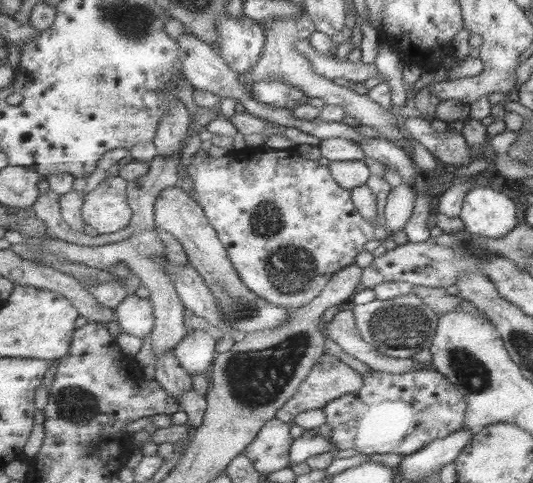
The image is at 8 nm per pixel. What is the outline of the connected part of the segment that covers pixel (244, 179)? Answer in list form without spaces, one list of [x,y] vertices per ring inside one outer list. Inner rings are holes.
[[[265,145],[245,147],[219,158],[213,158],[207,150],[199,148],[188,172],[195,184],[193,198],[204,207],[245,285],[269,303],[284,308],[301,308],[311,303],[320,296],[324,285],[340,268],[354,263],[353,257],[363,251],[367,241],[390,236],[384,224],[384,206],[390,185],[383,177],[370,173],[364,183],[375,197],[377,214],[374,223],[370,223],[353,208],[349,190],[344,189],[326,167],[321,167],[318,160],[301,157],[296,147],[284,150]]]

